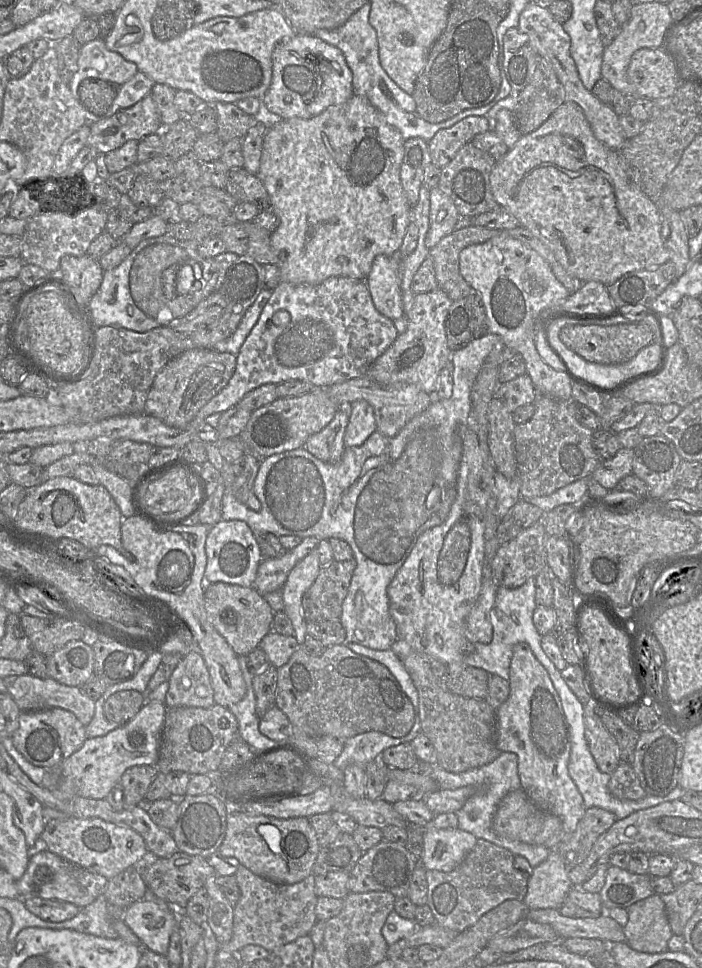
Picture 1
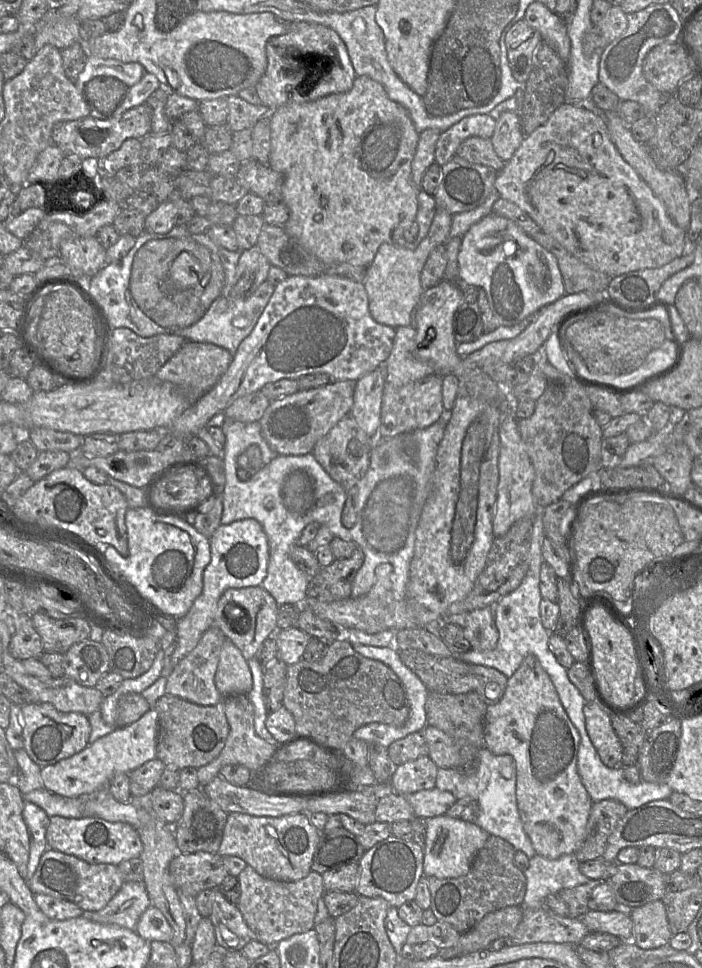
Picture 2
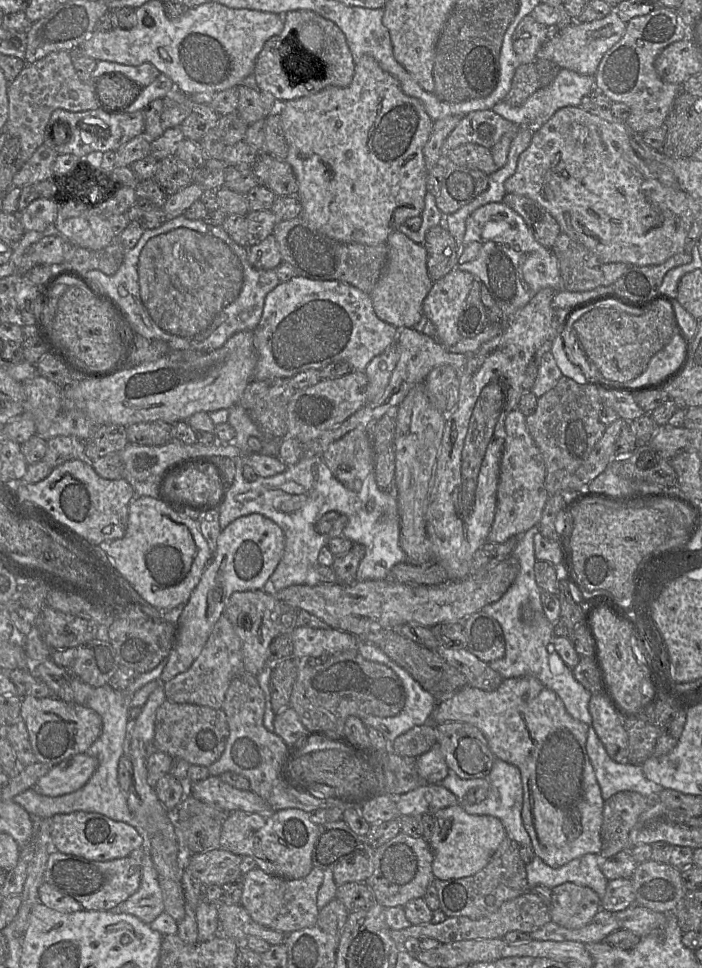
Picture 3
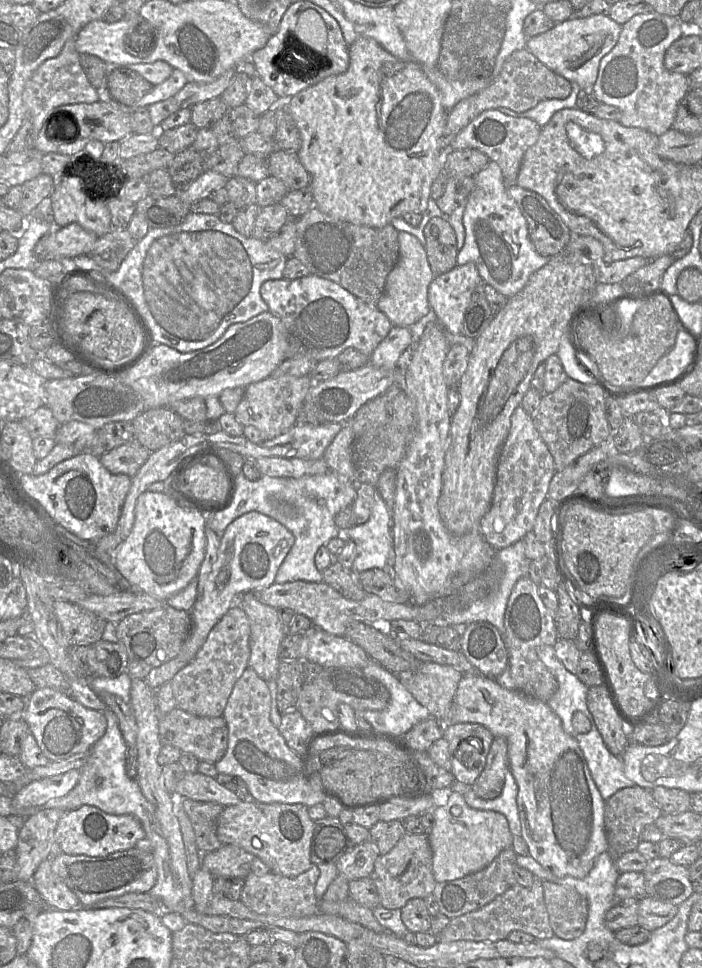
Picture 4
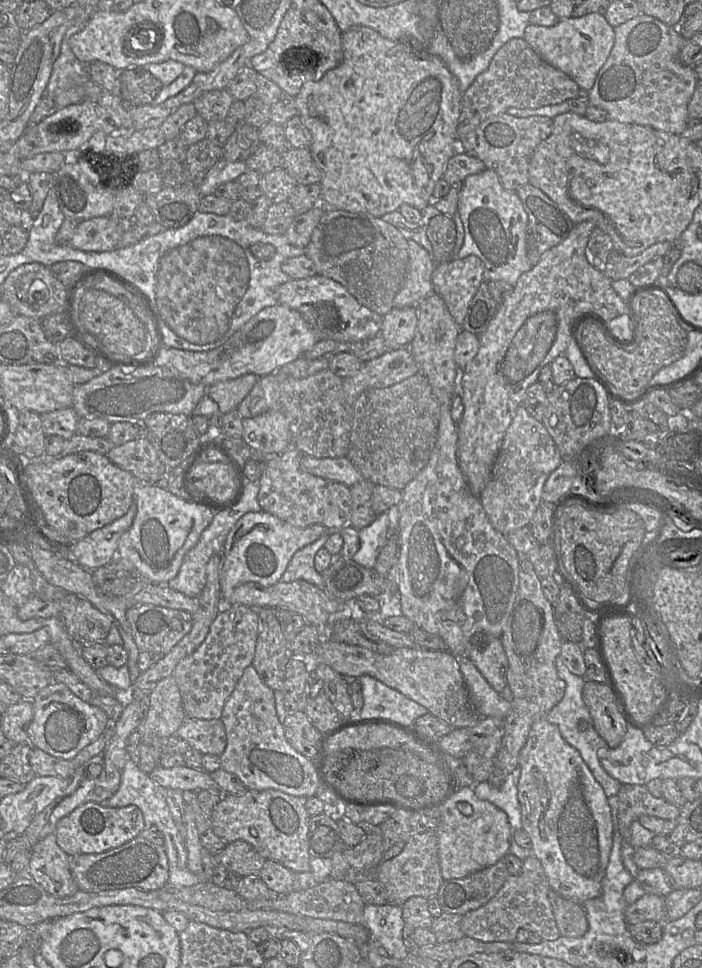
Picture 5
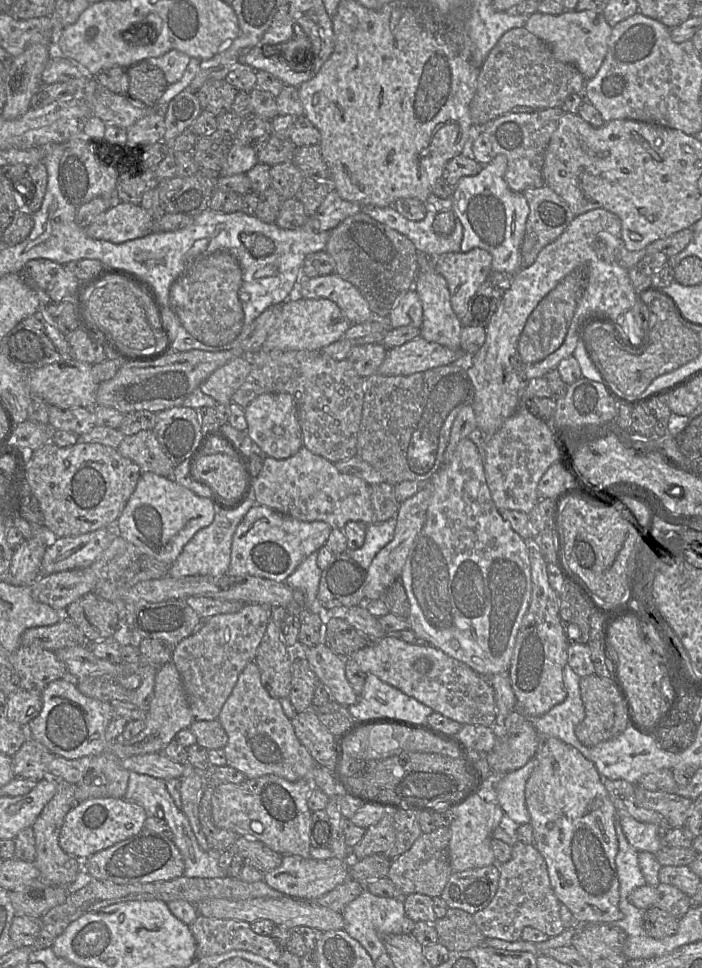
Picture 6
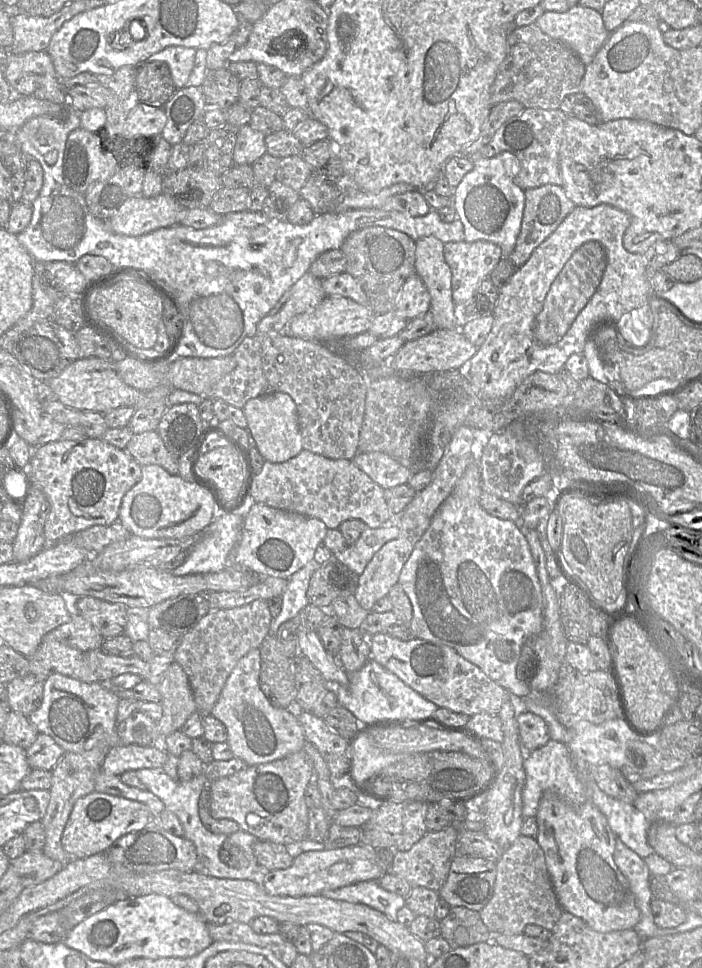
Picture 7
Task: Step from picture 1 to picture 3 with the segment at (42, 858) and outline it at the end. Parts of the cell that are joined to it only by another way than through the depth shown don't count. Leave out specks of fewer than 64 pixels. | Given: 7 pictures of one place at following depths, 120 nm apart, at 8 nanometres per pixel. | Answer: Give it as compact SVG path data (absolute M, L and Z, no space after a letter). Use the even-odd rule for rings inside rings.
M52 851L43 881L78 901L83 910L110 911L131 897L140 887L142 867L130 856L109 861L92 861Z

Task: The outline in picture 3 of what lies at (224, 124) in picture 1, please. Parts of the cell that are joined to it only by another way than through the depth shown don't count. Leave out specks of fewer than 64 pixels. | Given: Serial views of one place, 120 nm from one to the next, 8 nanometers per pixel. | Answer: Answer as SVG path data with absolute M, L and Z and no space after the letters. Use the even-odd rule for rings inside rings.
M238 85L238 109L237 112L247 124L253 124L265 119L273 108L275 98L258 89L246 88Z

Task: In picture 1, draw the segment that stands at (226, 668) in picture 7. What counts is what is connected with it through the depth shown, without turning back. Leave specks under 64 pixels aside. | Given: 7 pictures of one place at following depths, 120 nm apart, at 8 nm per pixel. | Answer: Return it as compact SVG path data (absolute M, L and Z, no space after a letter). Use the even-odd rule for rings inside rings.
M191 650L182 657L168 682L167 708L209 708L215 704L210 674L198 650Z

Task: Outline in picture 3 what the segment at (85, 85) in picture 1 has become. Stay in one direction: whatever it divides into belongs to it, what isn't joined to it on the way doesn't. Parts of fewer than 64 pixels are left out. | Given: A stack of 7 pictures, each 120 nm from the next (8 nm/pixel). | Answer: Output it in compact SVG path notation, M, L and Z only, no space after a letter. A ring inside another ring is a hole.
M105 73L97 79L92 79L91 86L99 100L100 109L126 109L139 97L142 89L140 84L122 73Z

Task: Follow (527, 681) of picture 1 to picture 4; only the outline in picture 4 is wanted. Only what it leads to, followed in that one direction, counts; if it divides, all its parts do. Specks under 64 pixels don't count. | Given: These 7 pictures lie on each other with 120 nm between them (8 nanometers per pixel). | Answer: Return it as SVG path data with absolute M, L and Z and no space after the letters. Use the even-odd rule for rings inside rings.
M463 674L448 711L447 718L441 723L455 724L464 722L481 724L488 728L494 737L504 737L507 740L509 768L518 786L517 807L521 823L521 836L528 846L529 854L540 863L540 865L550 870L557 877L572 876L575 878L584 878L587 876L594 866L596 858L609 849L604 821L606 800L601 796L592 778L587 761L577 740L564 731L560 717L550 708L547 702L526 696L517 690L506 689L500 686L495 678L489 678L482 674Z

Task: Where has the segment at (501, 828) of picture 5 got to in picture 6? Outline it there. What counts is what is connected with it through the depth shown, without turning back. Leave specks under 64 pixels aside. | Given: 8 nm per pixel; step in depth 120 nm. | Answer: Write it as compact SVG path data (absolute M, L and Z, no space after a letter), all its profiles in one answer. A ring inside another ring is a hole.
M473 791L450 809L453 809L454 813L454 820L449 826L451 831L449 856L452 872L462 872L495 864L496 858L491 848L491 841L493 831L499 827L505 816L502 808L495 801L486 801Z

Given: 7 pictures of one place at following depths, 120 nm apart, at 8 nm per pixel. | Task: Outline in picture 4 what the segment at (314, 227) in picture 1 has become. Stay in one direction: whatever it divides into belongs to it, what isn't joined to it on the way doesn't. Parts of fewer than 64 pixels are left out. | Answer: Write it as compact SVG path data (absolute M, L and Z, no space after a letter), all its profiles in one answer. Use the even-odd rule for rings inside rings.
M359 38L348 48L349 67L339 75L326 77L316 85L310 86L290 99L286 111L292 116L301 138L301 147L297 152L298 158L311 176L310 188L313 193L314 206L321 212L337 219L372 228L382 228L390 224L394 218L403 217L413 212L422 214L431 197L431 186L437 176L443 171L445 151L439 145L447 113L441 103L441 94L436 86L427 78L421 66L415 61L402 61L385 49L372 38Z

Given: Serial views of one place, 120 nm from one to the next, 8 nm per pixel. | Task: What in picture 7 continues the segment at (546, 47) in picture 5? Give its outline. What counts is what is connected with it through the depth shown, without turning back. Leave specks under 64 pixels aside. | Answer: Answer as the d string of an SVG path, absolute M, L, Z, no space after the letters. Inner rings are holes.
M578 4L566 12L545 11L534 23L551 38L569 46L586 66L592 62L611 34L606 30L600 12Z

